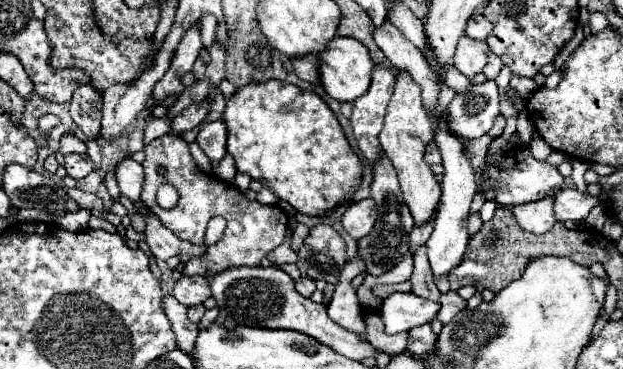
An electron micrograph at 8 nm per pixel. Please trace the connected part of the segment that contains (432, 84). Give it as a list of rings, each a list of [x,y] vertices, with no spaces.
[[[389,20],[373,30],[373,40],[395,68],[405,68],[413,76],[413,80],[423,90],[425,108],[433,110],[439,94],[439,84],[435,80],[435,72],[429,68],[417,46],[413,46]]]

